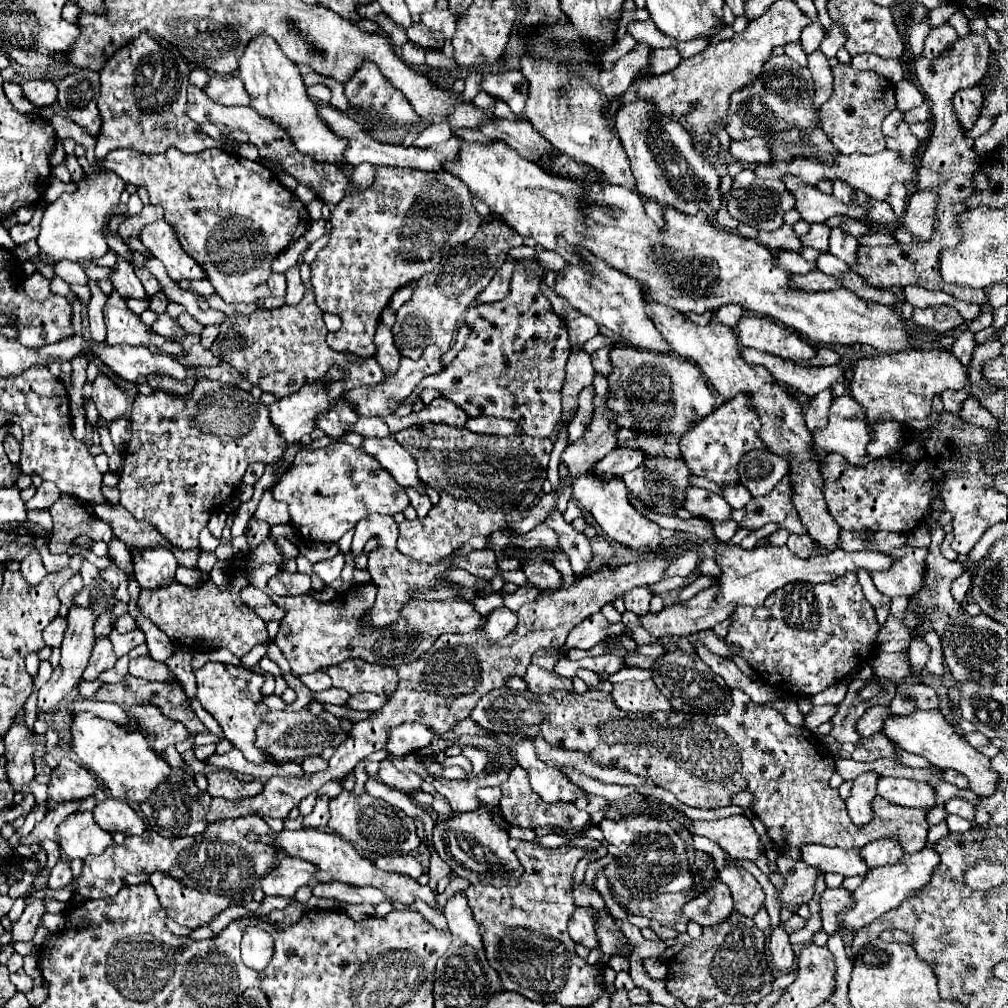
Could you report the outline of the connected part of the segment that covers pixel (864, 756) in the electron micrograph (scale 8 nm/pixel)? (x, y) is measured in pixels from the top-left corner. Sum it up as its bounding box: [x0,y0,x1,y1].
[851,733,895,761]

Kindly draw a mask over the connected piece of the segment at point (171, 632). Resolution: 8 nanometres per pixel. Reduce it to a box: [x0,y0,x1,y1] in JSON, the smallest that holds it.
[137,579,267,657]

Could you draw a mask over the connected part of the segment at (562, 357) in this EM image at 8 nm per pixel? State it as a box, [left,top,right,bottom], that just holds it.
[409,267,571,437]

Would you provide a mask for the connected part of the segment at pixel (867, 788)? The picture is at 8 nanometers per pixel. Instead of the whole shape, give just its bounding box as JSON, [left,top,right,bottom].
[845,771,879,825]

